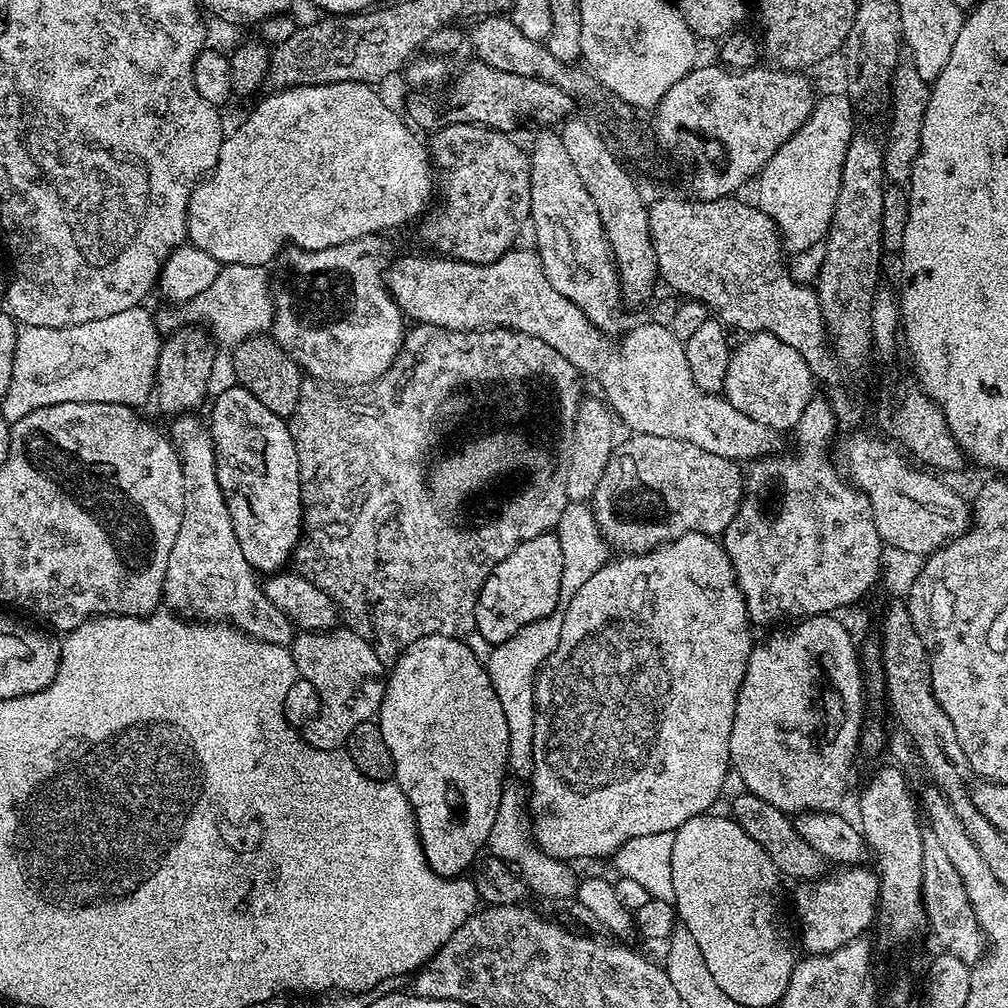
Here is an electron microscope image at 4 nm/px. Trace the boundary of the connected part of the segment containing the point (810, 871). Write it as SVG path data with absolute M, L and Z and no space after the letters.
M741 791L741 796L736 796L732 800L731 819L736 821L766 854L770 854L770 862L774 862L777 872L781 877L792 879L792 882L803 882L806 880L818 880L826 872L826 861L814 846L809 846L798 834L793 817L787 812L778 810L770 802L758 798L752 792Z

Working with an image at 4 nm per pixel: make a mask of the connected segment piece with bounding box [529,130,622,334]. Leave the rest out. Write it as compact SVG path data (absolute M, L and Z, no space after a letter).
M544 130L537 136L529 156L531 158L531 214L537 256L543 264L550 286L565 295L606 334L612 334L620 316L620 278L612 248L593 198L587 193L571 161L559 133Z

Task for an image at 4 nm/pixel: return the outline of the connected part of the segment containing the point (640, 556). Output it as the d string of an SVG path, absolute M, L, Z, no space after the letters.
M691 532L682 538L678 538L672 544L663 544L661 548L655 548L649 552L624 554L619 558L609 559L608 563L602 566L602 570L598 570L598 574L594 574L582 585L582 590L578 590L573 596L567 597L566 604L568 604L568 609L563 609L562 612L564 621L562 622L562 634L558 638L558 646L550 654L548 661L541 666L540 671L536 673L536 689L534 690L536 713L534 714L532 774L530 777L531 795L529 795L527 800L527 808L531 813L536 844L546 854L554 859L569 862L575 861L575 856L581 856L584 862L599 861L603 858L602 856L608 856L608 858L615 857L616 851L630 838L638 838L642 834L658 834L659 832L675 833L676 829L682 826L682 822L686 822L695 816L705 815L711 809L708 807L719 798L720 791L724 788L724 779L727 778L728 772L730 776L730 730L734 726L734 710L736 709L738 690L742 686L742 678L746 674L746 662L752 653L754 643L752 631L754 631L754 625L748 618L746 602L742 598L742 590L736 581L734 566L726 554L723 543L717 537L707 536L701 532Z

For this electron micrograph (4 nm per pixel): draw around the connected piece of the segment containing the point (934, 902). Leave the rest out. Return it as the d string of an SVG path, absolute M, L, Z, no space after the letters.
M930 830L922 834L922 892L925 921L933 940L943 952L956 956L966 965L976 964L983 956L986 942L983 932L977 924L972 903L966 894L965 884L954 869L954 864L947 857L946 850L939 839Z

